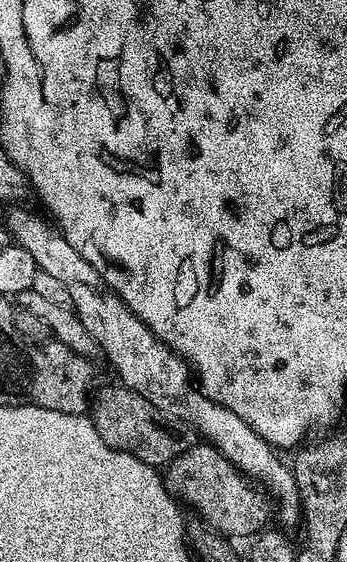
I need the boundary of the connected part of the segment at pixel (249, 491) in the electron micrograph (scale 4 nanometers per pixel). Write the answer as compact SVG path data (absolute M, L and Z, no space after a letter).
M196 442L184 454L180 454L175 460L165 465L164 483L175 501L181 502L187 509L195 508L198 511L195 513L206 521L209 528L227 538L250 535L253 537L267 527L266 519L269 516L271 519L272 516L272 504L267 493L255 481L238 472L211 444L205 442Z

